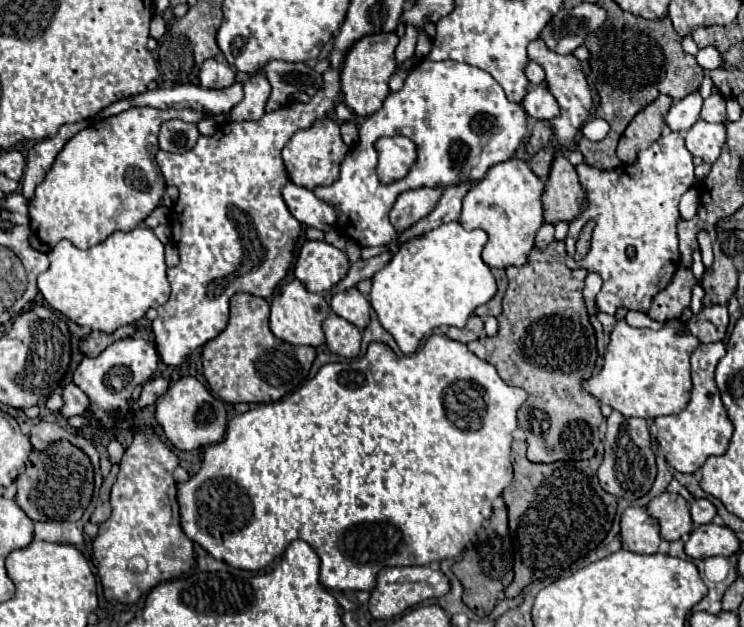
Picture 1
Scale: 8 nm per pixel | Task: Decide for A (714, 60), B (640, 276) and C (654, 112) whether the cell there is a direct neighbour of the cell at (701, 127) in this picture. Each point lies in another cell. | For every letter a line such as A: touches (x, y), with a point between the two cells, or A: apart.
A: apart
B: touches (685, 146)
C: apart

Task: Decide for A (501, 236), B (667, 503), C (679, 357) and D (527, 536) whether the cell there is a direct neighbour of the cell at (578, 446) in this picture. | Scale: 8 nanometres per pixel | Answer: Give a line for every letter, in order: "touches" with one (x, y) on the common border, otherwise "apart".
A: touches (525, 261)
B: apart
C: touches (590, 392)
D: touches (561, 460)

